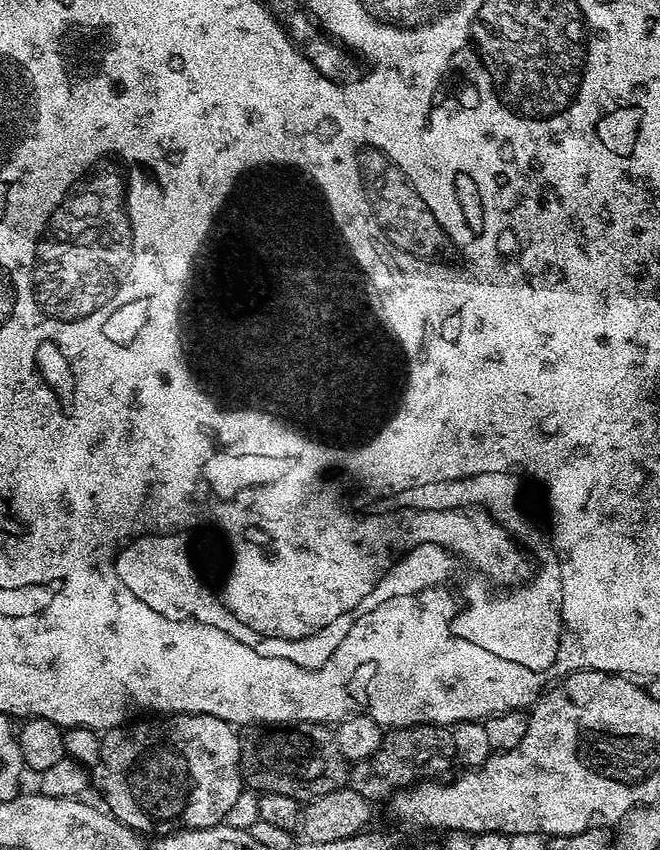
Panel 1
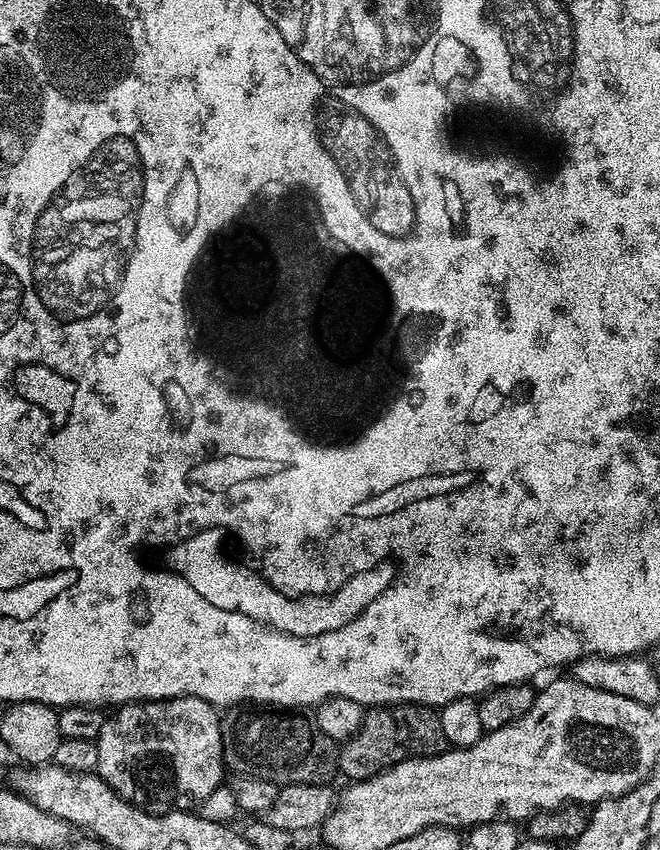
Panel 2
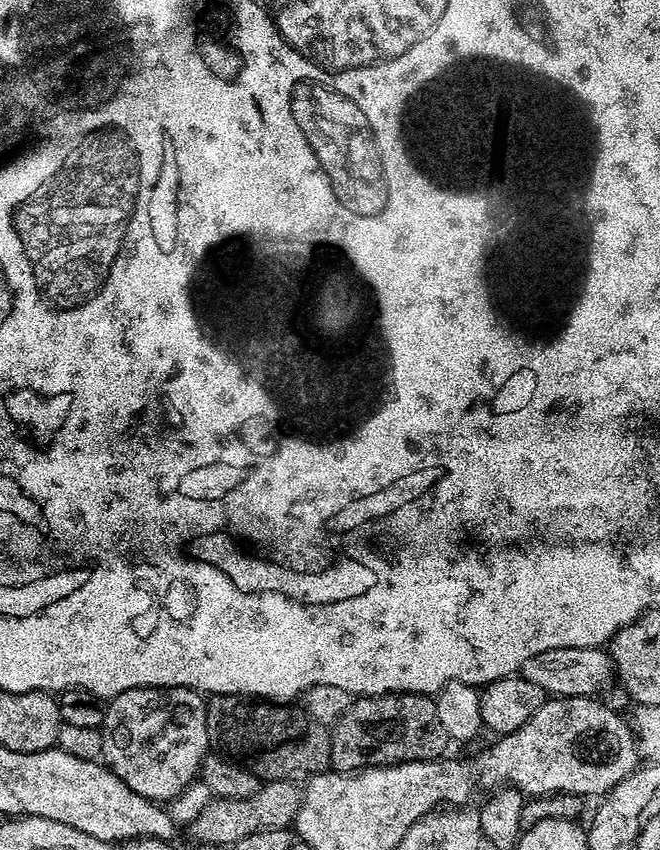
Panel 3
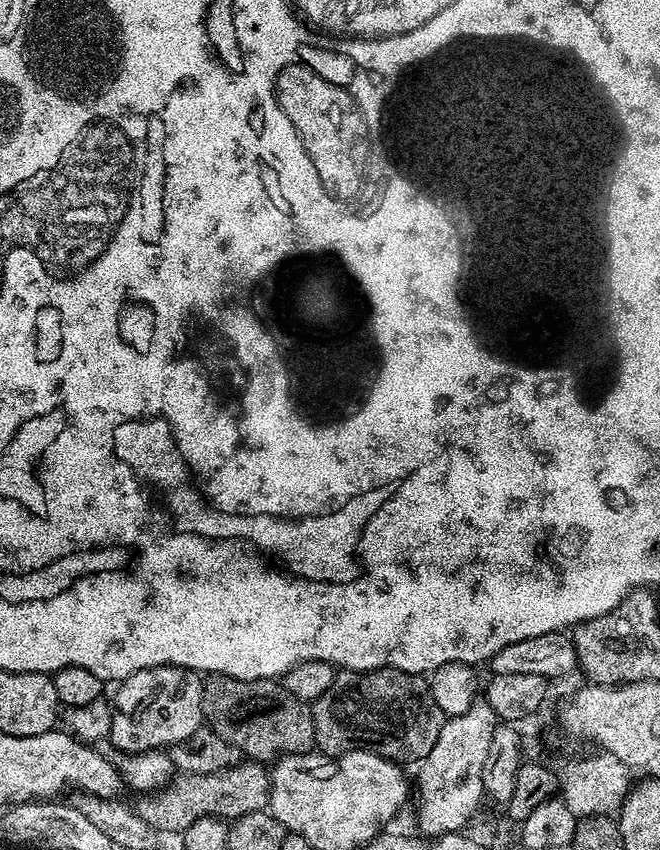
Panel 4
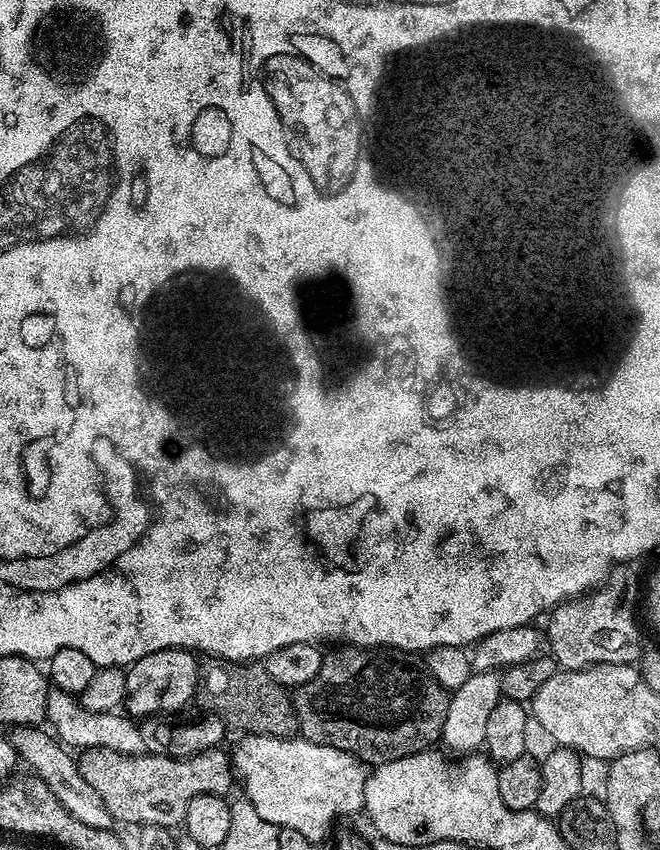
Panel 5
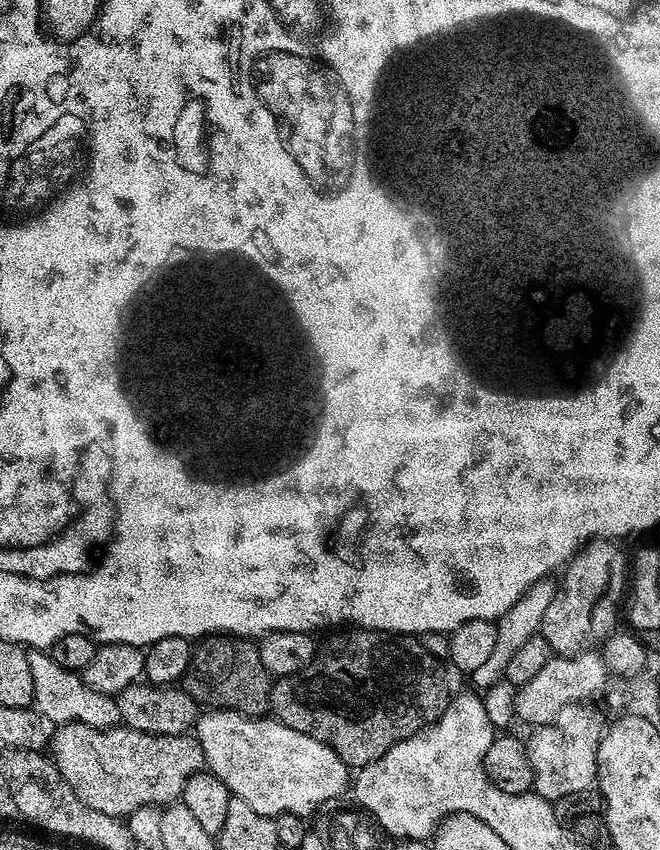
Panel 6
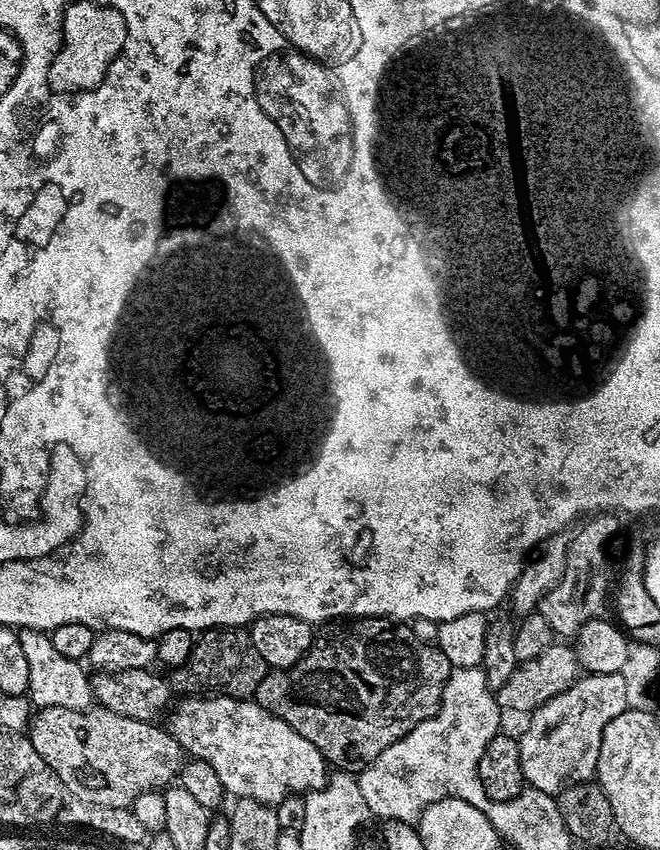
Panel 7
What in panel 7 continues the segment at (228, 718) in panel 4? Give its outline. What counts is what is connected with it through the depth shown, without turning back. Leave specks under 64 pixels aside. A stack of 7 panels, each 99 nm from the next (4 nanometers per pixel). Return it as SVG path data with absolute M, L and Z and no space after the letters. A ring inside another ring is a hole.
M243 627L210 628L193 643L190 658L171 669L170 683L176 694L211 694L247 700L255 697L258 682L262 682L269 670Z

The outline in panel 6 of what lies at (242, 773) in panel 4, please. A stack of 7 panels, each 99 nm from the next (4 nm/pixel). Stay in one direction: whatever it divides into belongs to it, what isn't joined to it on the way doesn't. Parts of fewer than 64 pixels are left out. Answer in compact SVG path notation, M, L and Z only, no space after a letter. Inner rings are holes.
M65 724L57 727L50 736L50 759L82 803L115 818L127 818L139 808L167 806L179 801L189 778L205 767L204 751L195 735L150 736L123 726L103 729Z

